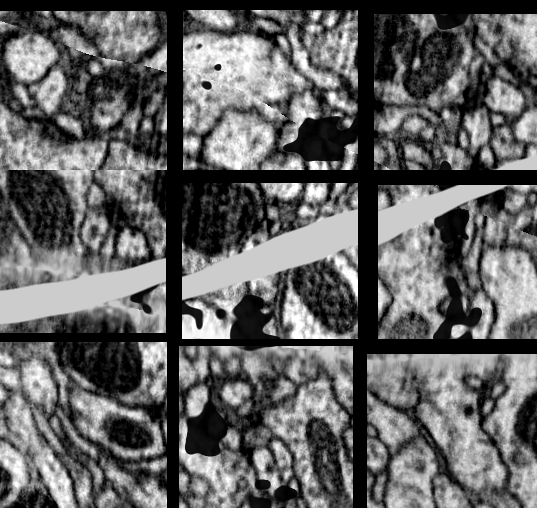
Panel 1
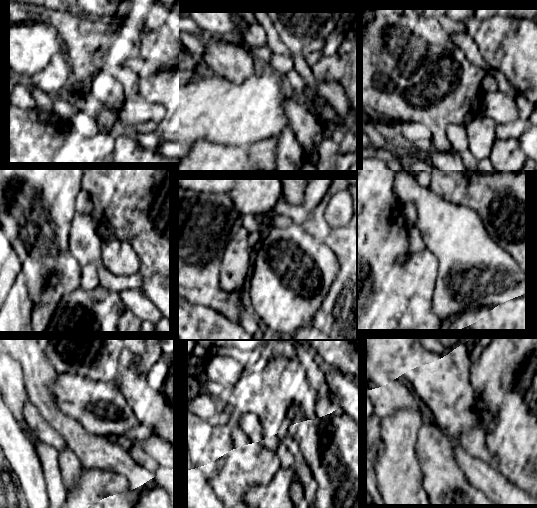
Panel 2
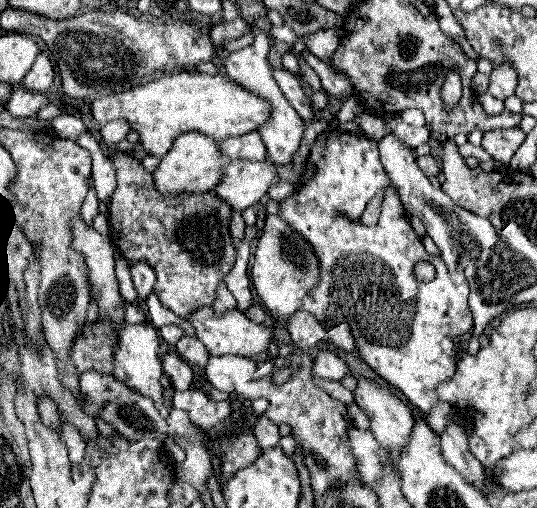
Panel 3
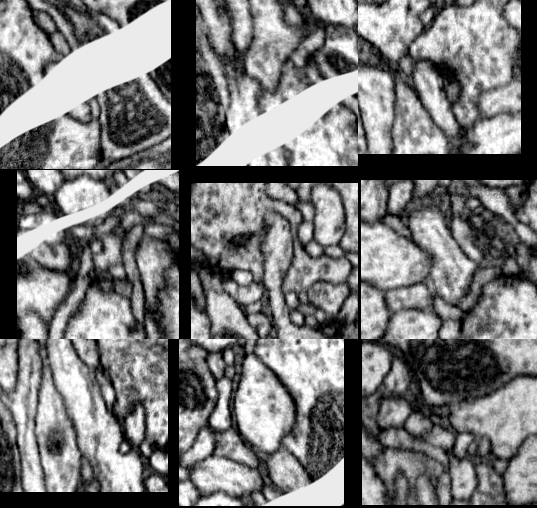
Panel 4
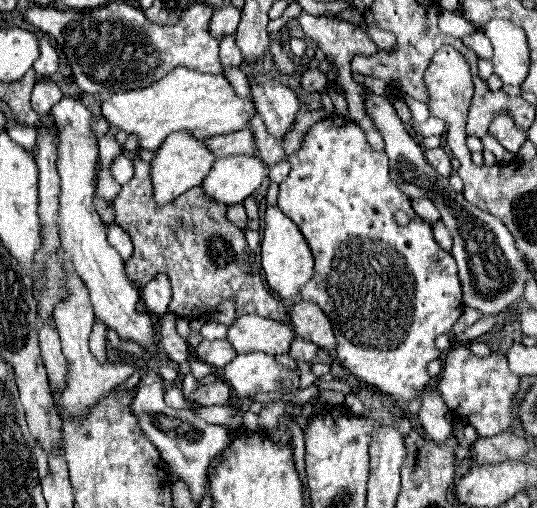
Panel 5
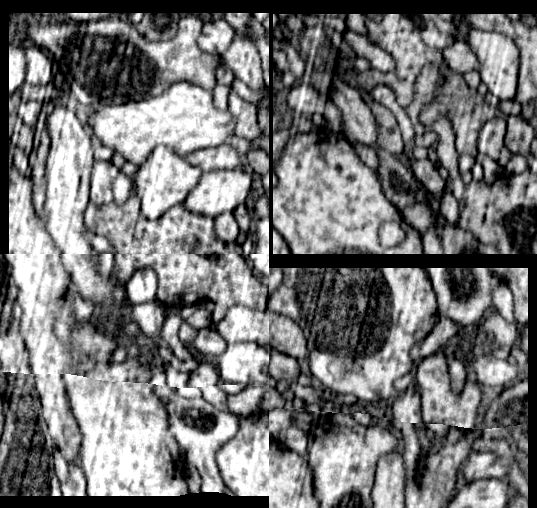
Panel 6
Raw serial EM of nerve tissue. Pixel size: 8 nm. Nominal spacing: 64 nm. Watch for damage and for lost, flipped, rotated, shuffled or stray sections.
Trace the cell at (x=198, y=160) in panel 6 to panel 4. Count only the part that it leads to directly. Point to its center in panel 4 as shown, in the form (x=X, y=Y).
(x=418, y=296)

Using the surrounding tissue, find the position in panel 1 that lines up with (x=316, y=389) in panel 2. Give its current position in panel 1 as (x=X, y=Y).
(x=340, y=410)

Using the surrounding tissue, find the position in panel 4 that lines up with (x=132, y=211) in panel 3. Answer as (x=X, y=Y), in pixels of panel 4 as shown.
(x=119, y=340)

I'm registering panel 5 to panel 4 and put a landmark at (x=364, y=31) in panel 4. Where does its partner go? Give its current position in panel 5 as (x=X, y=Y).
(x=378, y=382)

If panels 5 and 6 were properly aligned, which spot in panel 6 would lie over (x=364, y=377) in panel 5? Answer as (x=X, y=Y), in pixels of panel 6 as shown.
(x=339, y=390)

